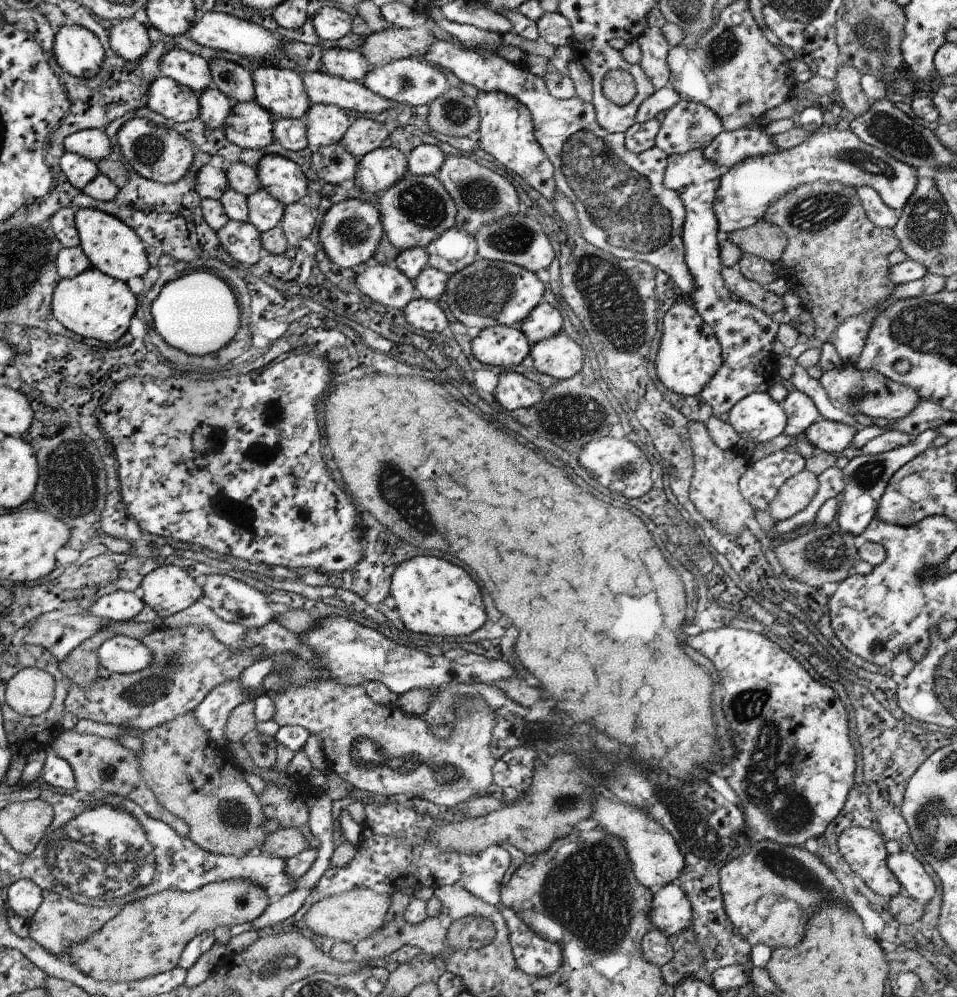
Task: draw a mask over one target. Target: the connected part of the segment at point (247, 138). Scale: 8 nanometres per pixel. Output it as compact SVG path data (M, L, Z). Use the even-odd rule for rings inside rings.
M254 100L235 103L222 130L232 144L248 150L260 150L270 147L275 141L274 119Z

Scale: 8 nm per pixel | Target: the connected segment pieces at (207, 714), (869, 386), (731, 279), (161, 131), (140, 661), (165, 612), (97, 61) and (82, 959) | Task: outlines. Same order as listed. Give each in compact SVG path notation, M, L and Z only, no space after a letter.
M239 678L227 680L212 690L195 708L197 723L211 733L212 740L227 745L224 728L230 712L240 703L254 698L255 692L244 688Z
M844 363L842 367L824 371L819 382L826 390L834 407L840 408L852 416L862 414L870 419L899 420L906 414L910 414L914 410L914 406L922 400L922 396L920 396L920 392L916 392L916 388L889 380L876 370L858 370L851 363Z
M738 265L724 267L722 270L723 282L728 291L735 298L752 304L758 310L762 310L767 316L770 316L776 323L785 322L786 313L783 298L776 296L762 287L755 281L750 281L741 275Z
M133 116L123 124L117 132L117 142L124 158L140 176L162 184L175 183L184 178L196 156L196 148L187 137L176 129L155 125L144 117Z
M122 632L98 648L98 661L105 674L139 672L152 664L152 652L142 642Z
M178 566L156 568L144 576L140 587L145 605L163 619L192 606L202 596L203 589Z
M70 22L57 31L55 55L58 64L81 79L98 75L105 59L102 41L90 29Z
M242 879L208 883L192 892L164 890L130 902L118 915L86 940L72 944L69 962L96 981L138 981L179 967L179 960L195 936L219 926L253 922L271 904L263 886Z

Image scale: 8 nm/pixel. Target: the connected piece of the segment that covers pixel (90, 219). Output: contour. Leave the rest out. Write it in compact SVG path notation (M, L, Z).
M80 207L75 211L75 225L79 234L80 247L90 259L92 267L124 282L144 276L149 271L143 240L119 217L98 209Z

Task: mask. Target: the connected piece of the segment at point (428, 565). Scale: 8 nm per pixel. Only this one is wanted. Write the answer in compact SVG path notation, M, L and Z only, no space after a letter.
M416 556L402 562L392 576L390 596L396 601L402 622L412 632L458 640L476 632L486 620L478 584L460 566L437 557Z

